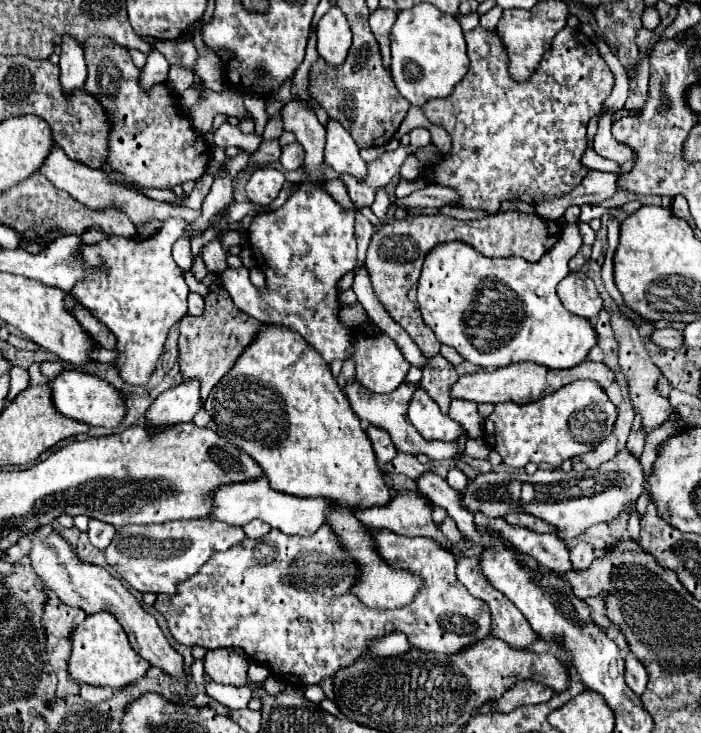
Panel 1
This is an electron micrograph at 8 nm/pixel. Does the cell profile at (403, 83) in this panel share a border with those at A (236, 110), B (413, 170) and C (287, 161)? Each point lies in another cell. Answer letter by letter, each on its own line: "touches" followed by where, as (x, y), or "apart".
A: apart
B: apart
C: apart

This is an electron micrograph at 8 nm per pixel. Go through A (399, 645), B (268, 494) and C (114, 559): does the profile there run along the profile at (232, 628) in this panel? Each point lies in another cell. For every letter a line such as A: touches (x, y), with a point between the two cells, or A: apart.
A: touches (387, 634)
B: touches (297, 535)
C: touches (200, 567)

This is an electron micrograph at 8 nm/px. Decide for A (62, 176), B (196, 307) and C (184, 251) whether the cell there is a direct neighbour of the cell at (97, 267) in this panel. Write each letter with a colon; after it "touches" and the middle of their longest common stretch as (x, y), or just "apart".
A: touches (175, 216)
B: touches (186, 301)
C: touches (173, 257)

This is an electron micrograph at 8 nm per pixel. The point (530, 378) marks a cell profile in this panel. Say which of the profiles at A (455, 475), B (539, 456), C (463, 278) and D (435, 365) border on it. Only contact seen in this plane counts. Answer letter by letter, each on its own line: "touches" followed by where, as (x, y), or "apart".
A: apart
B: touches (552, 393)
C: touches (535, 363)
D: touches (451, 385)

